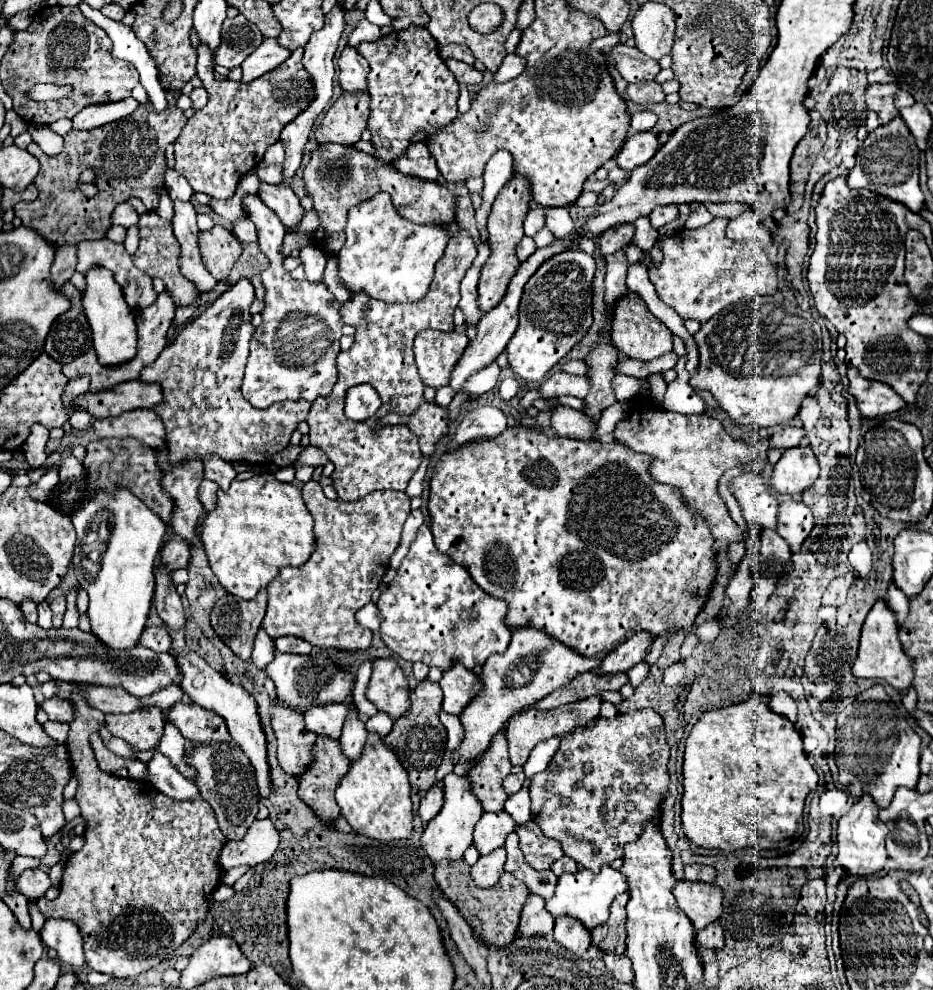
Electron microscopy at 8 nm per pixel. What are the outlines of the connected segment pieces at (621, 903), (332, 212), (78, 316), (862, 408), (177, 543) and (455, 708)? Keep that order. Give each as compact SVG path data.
M628 891L618 895L610 905L610 917L600 927L594 929L592 941L600 947L604 953L616 953L624 955L624 923L626 923L626 903L628 903Z
M318 145L306 163L304 181L308 195L314 197L314 209L320 217L320 229L314 237L314 245L332 255L336 255L344 245L346 211L380 191L386 191L392 197L398 215L412 223L450 227L456 219L456 201L446 187L432 181L410 179L394 167L372 159L372 155L368 153L358 153L354 147L348 145Z
M72 283L64 285L64 293L70 297L72 309L56 319L44 345L44 351L58 363L68 363L76 359L76 355L84 355L84 351L92 349L92 335L82 307L82 293Z
M848 369L848 393L856 399L858 411L864 419L878 419L896 413L906 403L888 385L868 381L858 375L856 369Z
M170 539L168 545L160 551L160 563L164 563L168 571L186 567L188 559L190 559L190 547L180 539Z
M456 663L452 669L444 671L444 677L440 679L440 687L444 691L442 709L446 713L458 715L478 695L480 679L478 675Z

